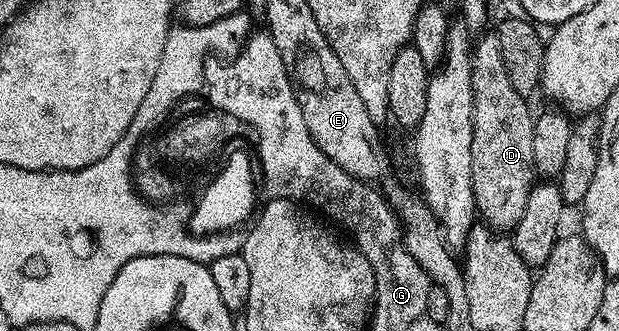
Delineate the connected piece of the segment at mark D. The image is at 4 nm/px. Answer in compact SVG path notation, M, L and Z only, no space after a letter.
M489 31L472 50L472 142L470 143L470 175L474 187L474 203L479 220L489 229L511 231L516 228L526 199L530 199L530 186L537 180L534 163L534 113L528 110L529 102L510 83L506 63L502 63L502 47L495 32Z

